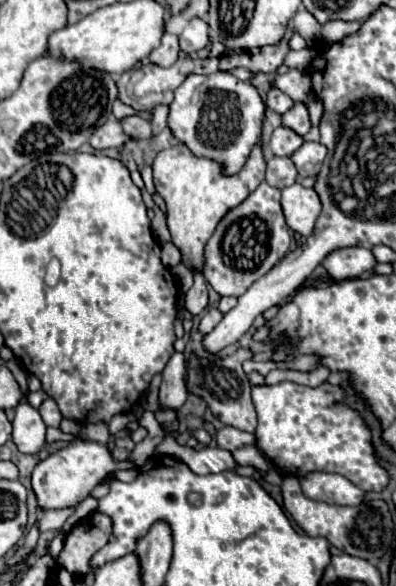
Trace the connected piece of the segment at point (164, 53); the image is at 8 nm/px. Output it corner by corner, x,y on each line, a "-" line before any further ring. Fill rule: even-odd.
163,33
161,37
161,45
157,49
151,51
149,59
151,63
155,65
161,65
161,67
169,67
177,61
177,53
179,53
179,43
177,43
177,35
173,33

